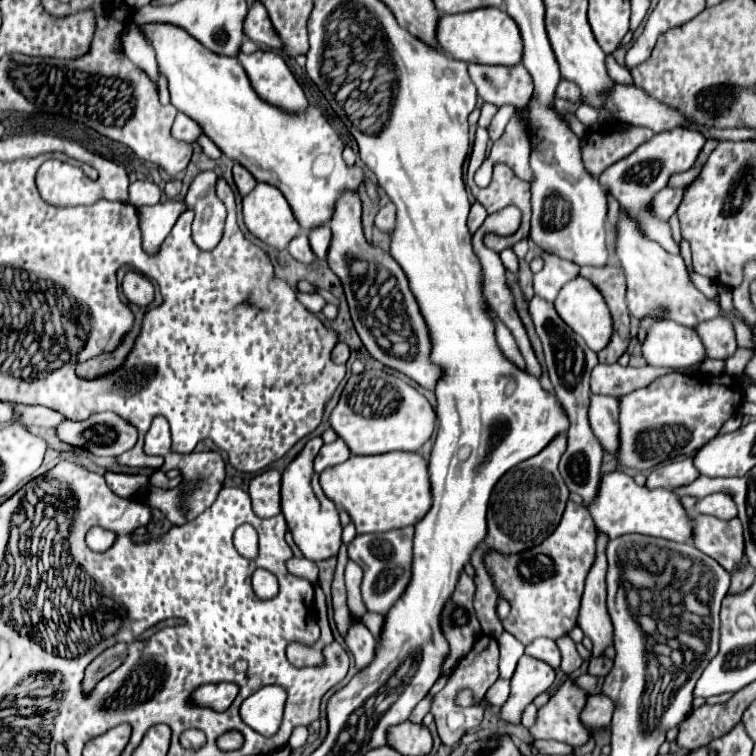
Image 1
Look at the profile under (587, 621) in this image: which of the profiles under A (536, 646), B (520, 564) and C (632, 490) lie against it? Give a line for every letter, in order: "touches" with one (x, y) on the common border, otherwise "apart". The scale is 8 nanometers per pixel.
A: apart
B: touches (585, 578)
C: touches (604, 534)

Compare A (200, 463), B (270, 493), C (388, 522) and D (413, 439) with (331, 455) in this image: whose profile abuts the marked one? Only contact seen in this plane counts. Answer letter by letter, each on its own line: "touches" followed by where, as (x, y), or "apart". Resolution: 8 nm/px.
A: apart
B: apart
C: touches (335, 464)
D: touches (346, 444)

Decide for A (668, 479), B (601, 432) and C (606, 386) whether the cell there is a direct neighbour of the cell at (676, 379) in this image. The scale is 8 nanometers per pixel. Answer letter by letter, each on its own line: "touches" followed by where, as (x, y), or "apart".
A: touches (669, 460)
B: touches (618, 426)
C: touches (647, 385)

